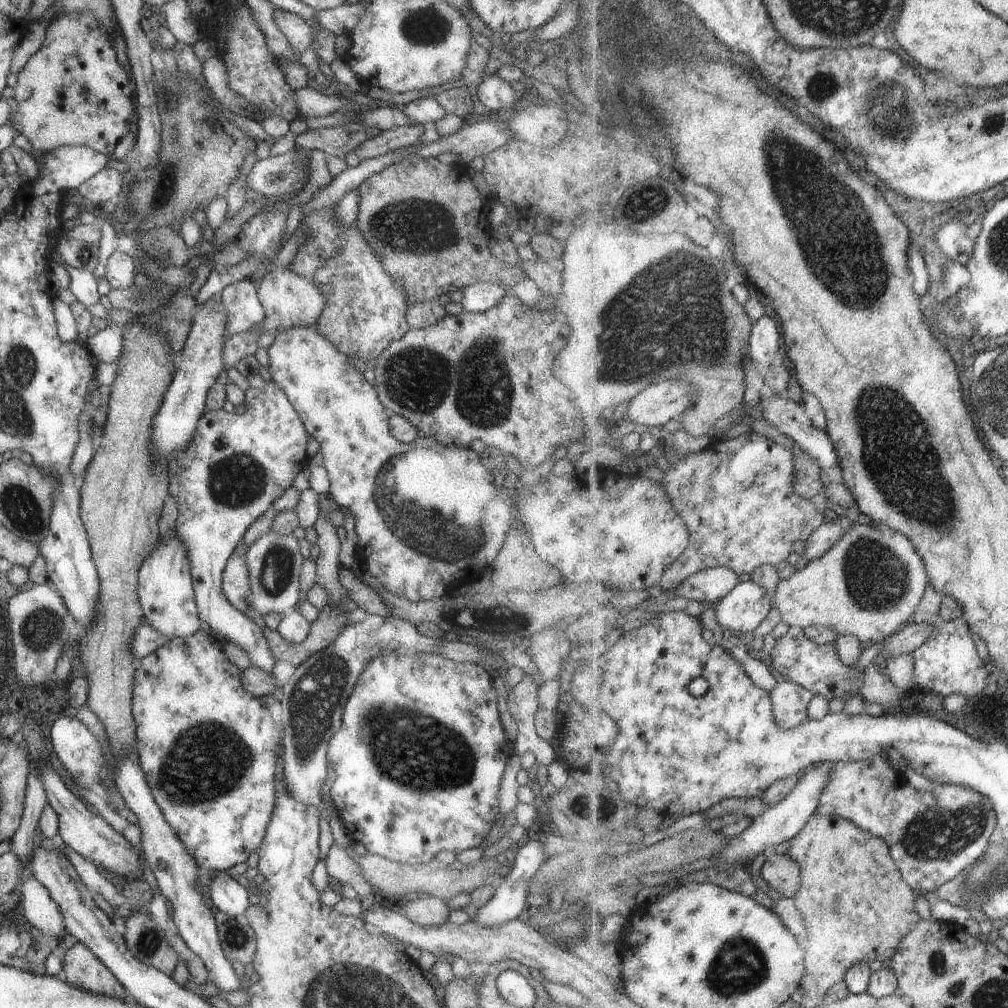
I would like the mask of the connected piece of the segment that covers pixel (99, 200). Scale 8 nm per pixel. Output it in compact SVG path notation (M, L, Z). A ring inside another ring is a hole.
M104 167L84 181L75 192L92 205L102 206L107 200L116 200L121 184L121 173Z

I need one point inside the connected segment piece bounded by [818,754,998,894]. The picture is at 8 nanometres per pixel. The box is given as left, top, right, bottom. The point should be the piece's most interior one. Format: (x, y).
(934, 835)

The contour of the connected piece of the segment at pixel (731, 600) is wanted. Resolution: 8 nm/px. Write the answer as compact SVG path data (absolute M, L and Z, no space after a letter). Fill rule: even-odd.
M751 579L748 582L741 582L731 594L723 598L714 608L721 629L728 629L736 637L741 634L750 637L770 617L771 610L775 607L772 595Z

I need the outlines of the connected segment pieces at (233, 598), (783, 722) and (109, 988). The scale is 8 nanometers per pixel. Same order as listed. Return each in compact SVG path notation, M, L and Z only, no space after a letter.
M238 544L229 555L220 574L224 597L240 613L243 613L250 606L248 603L250 596L248 570L245 562L247 549L248 547Z
M785 680L770 696L775 719L783 731L800 729L808 722L807 706L814 696L809 690Z
M79 941L65 950L62 970L68 985L89 992L123 999L124 986L110 970Z

